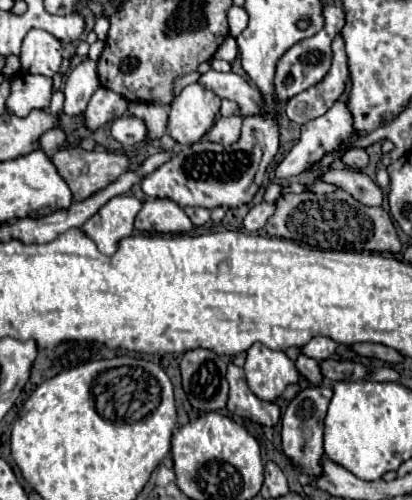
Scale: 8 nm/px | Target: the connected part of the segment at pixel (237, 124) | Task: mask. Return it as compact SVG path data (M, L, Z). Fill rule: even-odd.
M239 115L219 117L215 121L215 125L207 131L207 139L213 143L221 143L221 145L235 143L241 135L241 121L243 121L243 117L239 117Z

